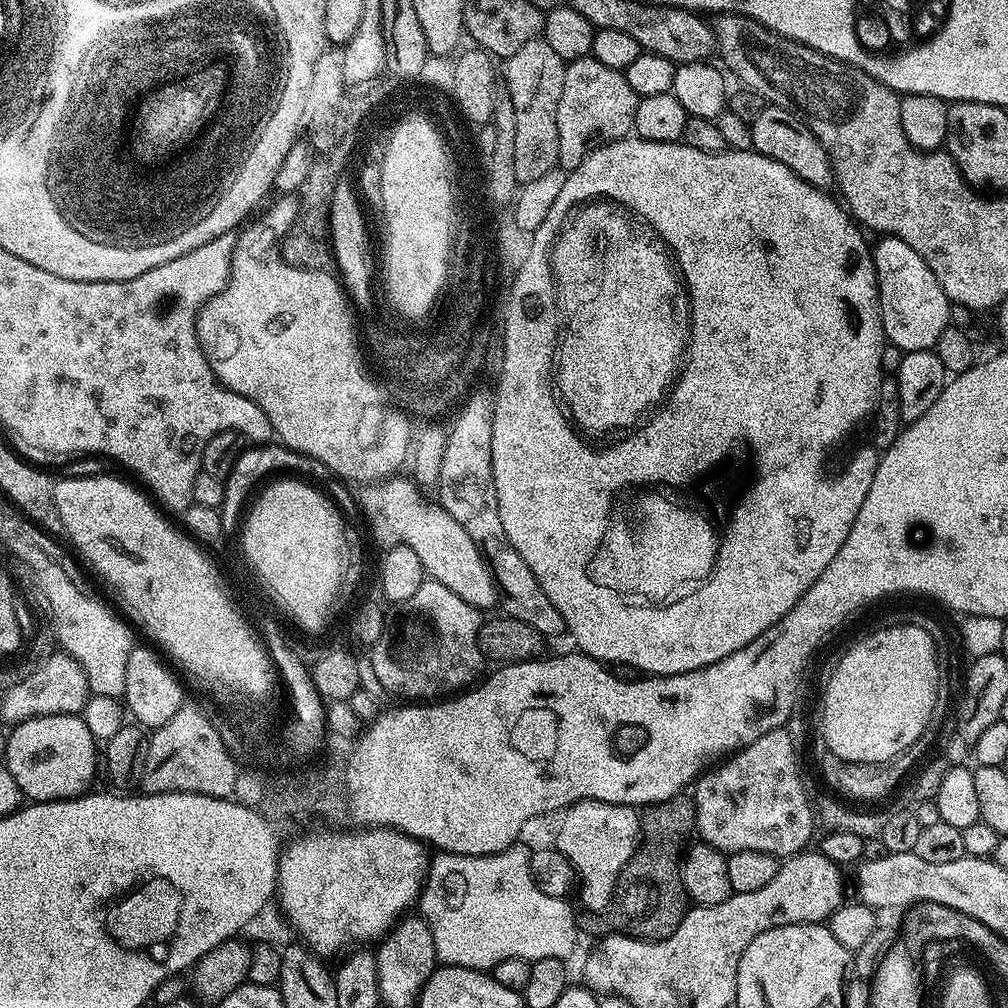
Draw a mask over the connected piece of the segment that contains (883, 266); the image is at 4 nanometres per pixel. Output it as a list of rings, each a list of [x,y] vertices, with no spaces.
[[[884,236],[872,248],[876,267],[876,289],[880,299],[880,317],[885,341],[901,348],[903,353],[935,349],[948,323],[948,295],[938,286],[938,278],[926,262],[902,242],[902,238]]]

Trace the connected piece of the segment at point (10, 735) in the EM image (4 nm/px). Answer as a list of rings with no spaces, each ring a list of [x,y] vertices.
[[[83,715],[23,720],[7,733],[7,738],[2,760],[10,774],[14,774],[21,797],[32,802],[73,800],[93,787],[96,768],[98,772],[98,742],[90,734]]]

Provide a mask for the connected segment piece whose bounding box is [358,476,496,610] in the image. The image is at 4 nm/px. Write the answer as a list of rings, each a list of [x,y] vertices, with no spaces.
[[[392,476],[367,485],[358,494],[358,504],[368,520],[373,541],[389,544],[391,548],[409,546],[421,559],[424,573],[429,579],[441,582],[442,586],[453,590],[454,594],[475,608],[494,608],[496,588],[493,578],[470,534],[439,503],[429,504],[414,480],[402,477]]]

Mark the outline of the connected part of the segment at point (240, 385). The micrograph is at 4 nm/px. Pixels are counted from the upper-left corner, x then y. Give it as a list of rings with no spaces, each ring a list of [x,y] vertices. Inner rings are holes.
[[[284,194],[279,198],[281,200],[274,201],[275,199],[273,199],[263,209],[263,212],[265,212],[261,220],[253,219],[237,235],[236,246],[232,250],[232,272],[228,275],[228,284],[216,296],[210,297],[196,315],[196,336],[200,340],[200,349],[210,366],[210,370],[224,387],[232,392],[242,394],[246,398],[250,398],[250,402],[254,402],[260,407],[262,414],[266,414],[266,418],[270,418],[270,426],[275,439],[283,444],[285,448],[290,448],[293,452],[300,453],[301,456],[309,456],[318,462],[322,462],[329,473],[331,471],[337,472],[338,475],[345,476],[345,481],[381,481],[391,474],[399,473],[401,471],[399,468],[403,464],[405,467],[406,459],[409,457],[407,450],[408,437],[410,435],[410,427],[408,428],[407,420],[409,417],[399,407],[389,403],[387,399],[379,398],[374,394],[371,384],[361,378],[358,371],[354,368],[354,350],[358,347],[358,334],[354,329],[354,316],[348,313],[348,310],[350,311],[350,304],[346,299],[346,292],[342,287],[341,281],[335,275],[332,277],[332,272],[328,270],[316,271],[314,269],[295,268],[287,264],[280,247],[296,220],[298,200],[292,194]]]

